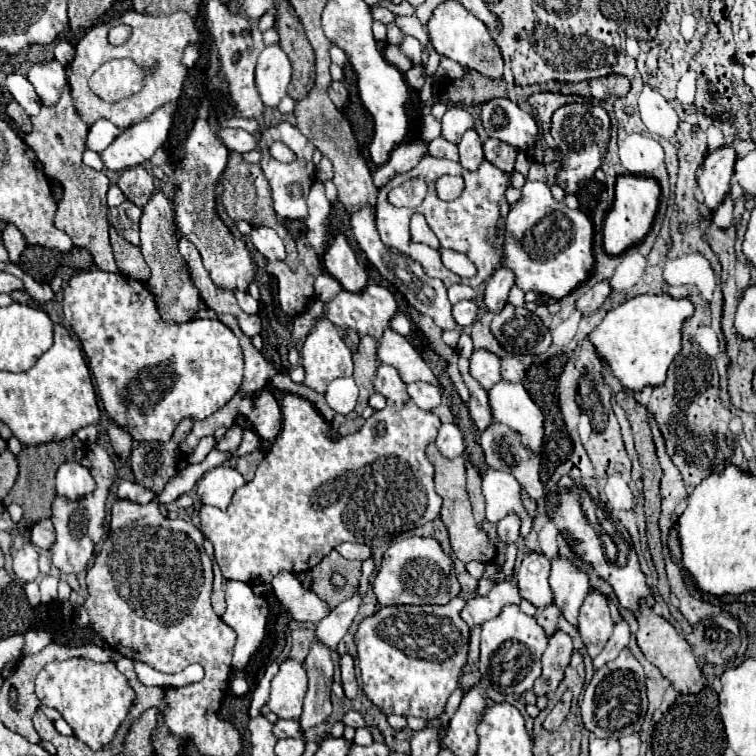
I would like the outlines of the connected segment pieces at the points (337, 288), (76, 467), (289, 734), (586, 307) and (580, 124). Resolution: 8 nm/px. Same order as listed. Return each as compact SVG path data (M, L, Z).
M323 272L321 276L317 276L315 280L315 296L323 302L329 302L333 296L337 296L343 290L343 286L327 272Z
M65 462L57 470L57 494L69 500L81 500L95 490L95 480L87 468L77 462Z
M277 720L273 724L273 734L277 738L303 738L301 728L297 726L297 720Z
M599 282L595 284L587 294L583 294L577 302L575 302L575 310L581 316L591 316L593 312L597 312L601 308L601 304L605 302L605 298L611 294L611 288L607 282Z
M567 104L553 114L551 136L557 142L557 154L563 158L563 168L557 174L557 180L565 192L575 192L579 184L593 178L607 152L609 132L609 116L601 106L595 104Z

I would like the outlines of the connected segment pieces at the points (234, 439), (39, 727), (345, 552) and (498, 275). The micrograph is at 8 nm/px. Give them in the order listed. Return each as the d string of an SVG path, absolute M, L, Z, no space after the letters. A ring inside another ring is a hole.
M233 426L233 428L229 428L229 430L227 430L227 434L219 440L217 450L233 452L233 450L237 450L237 448L239 448L241 438L243 438L243 428L241 428L241 426Z
M35 714L33 716L33 724L35 724L35 730L39 732L41 740L49 740L53 746L55 746L55 726L51 720L47 720L45 714Z
M343 542L335 548L343 558L347 560L367 560L371 556L371 548L367 544L351 544L351 542Z
M497 268L483 290L483 304L487 312L499 314L503 310L503 306L507 304L507 294L511 286L513 286L513 274L509 274L509 270Z

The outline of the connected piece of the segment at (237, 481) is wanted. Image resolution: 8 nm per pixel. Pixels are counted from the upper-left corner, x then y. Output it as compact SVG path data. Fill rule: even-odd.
M217 466L211 472L203 474L203 478L195 486L195 492L203 504L211 504L225 510L231 502L233 492L243 484L245 480L237 470L233 470L231 466Z

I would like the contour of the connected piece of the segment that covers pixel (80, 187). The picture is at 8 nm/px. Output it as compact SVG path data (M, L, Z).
M65 86L65 94L61 96L61 102L57 106L41 108L41 112L31 118L31 122L33 122L33 132L25 136L25 142L41 160L45 174L49 178L59 180L63 186L63 196L59 200L59 208L55 214L55 226L67 232L75 246L85 248L101 270L119 272L109 244L109 222L107 222L107 202L105 202L109 178L105 176L105 172L87 168L81 162L81 154L87 148L85 140L89 126L85 126L85 122L81 122L79 114L73 110L69 86Z

